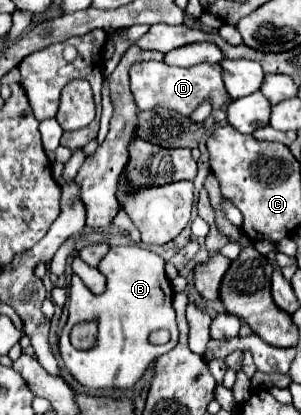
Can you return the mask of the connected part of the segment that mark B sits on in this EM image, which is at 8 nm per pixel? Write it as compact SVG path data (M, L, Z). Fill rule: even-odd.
M111 247L101 259L107 277L107 291L95 297L73 273L69 285L69 317L59 335L59 353L65 369L87 389L131 389L145 369L163 353L177 345L177 321L173 311L173 287L165 275L165 261L143 247ZM95 321L99 325L99 343L91 351L77 351L69 343L69 333L77 323ZM155 329L169 329L171 341L155 347L147 341Z

